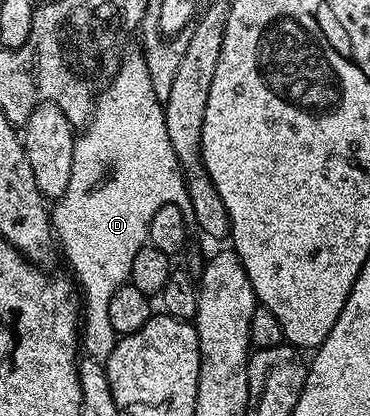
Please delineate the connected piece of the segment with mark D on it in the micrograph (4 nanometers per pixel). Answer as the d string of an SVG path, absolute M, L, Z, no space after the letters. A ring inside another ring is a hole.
M135 52L128 62L127 59L120 61L115 75L99 91L90 120L75 139L69 188L65 188L50 211L53 233L61 247L62 257L63 254L67 257L70 273L81 291L81 350L86 357L106 363L113 352L117 335L109 320L111 297L117 288L128 285L133 259L143 246L148 245L149 220L153 220L161 204L170 202L175 202L185 212L191 209L183 170L173 152L173 144L169 144L163 103L154 95L145 56Z

